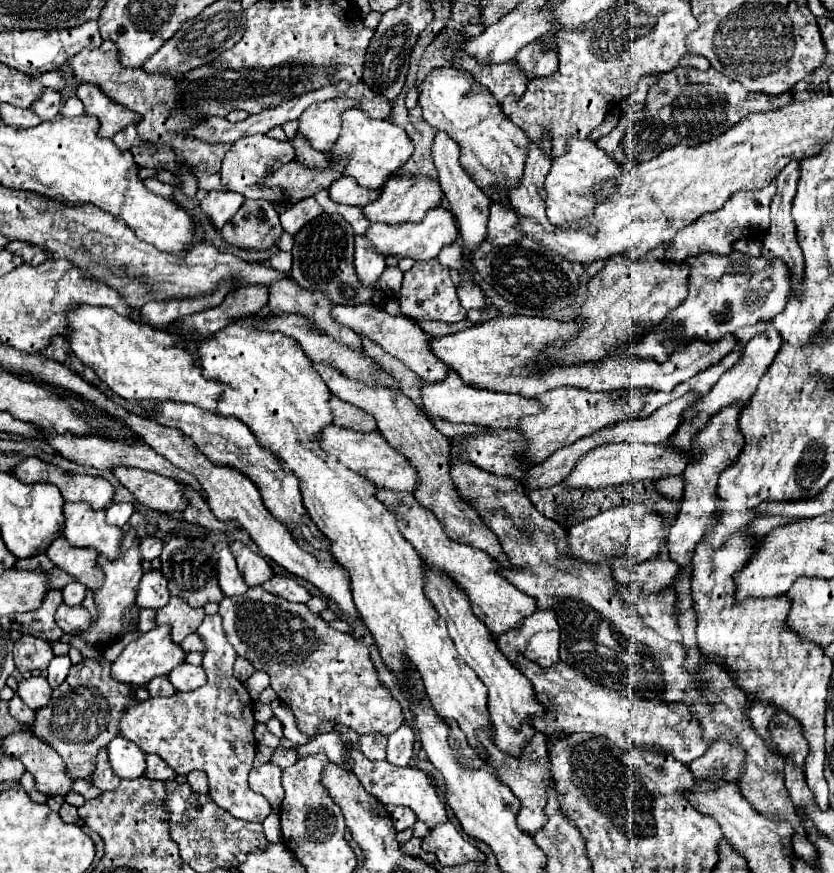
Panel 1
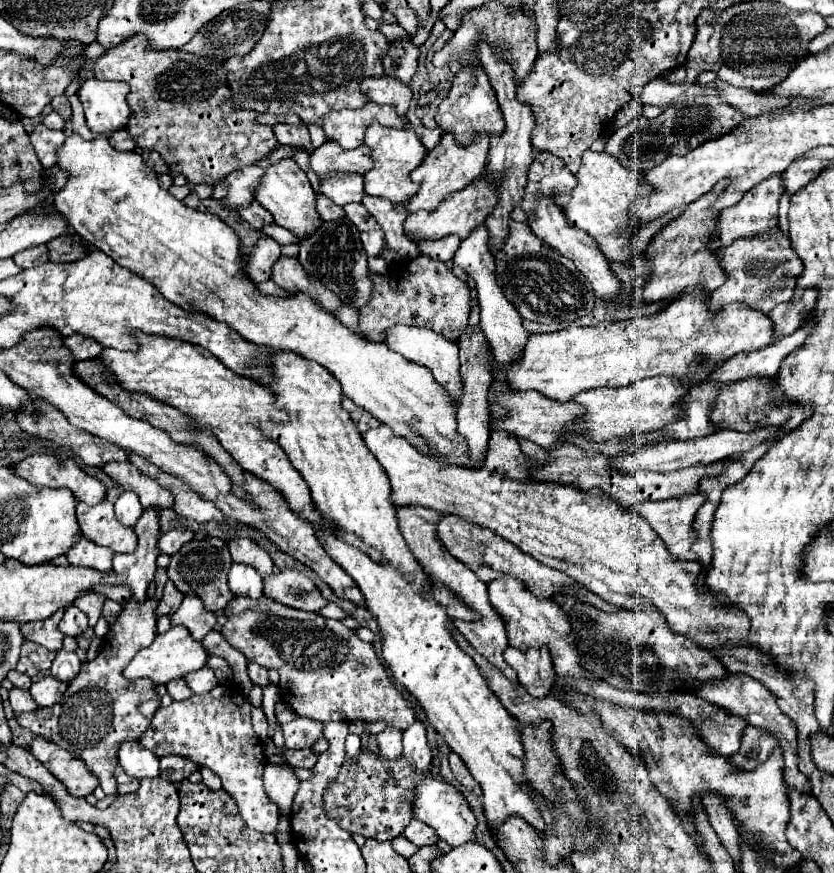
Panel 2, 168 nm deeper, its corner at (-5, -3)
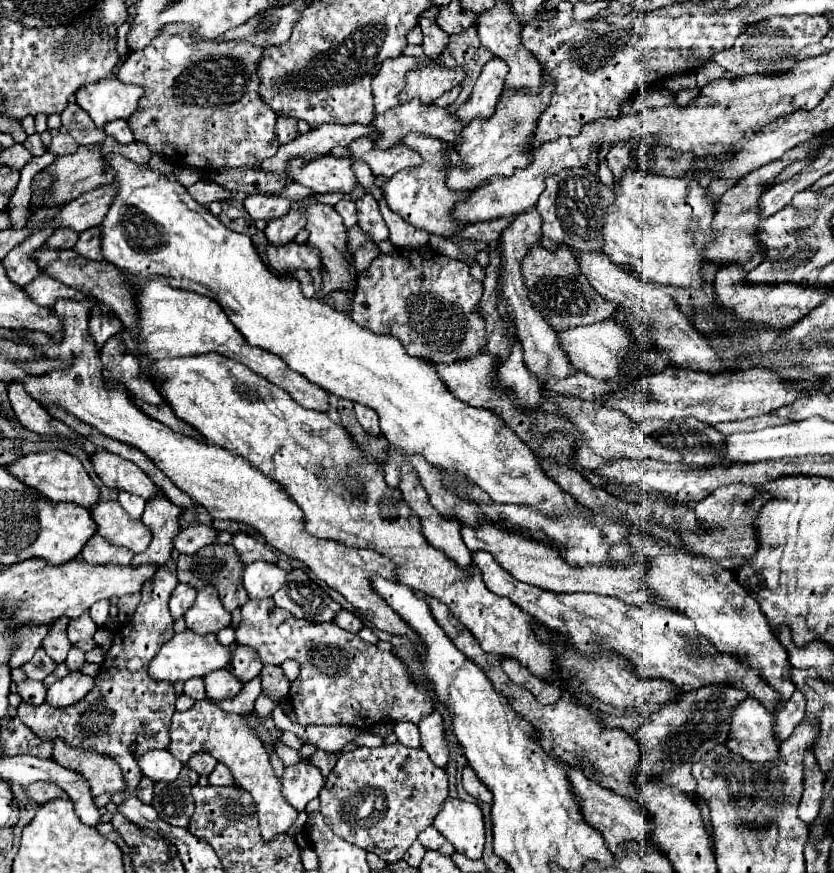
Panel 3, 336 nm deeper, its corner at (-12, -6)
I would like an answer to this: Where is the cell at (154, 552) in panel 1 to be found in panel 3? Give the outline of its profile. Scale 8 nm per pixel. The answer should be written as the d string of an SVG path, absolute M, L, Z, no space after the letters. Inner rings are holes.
M190 525L174 537L174 549L180 553L196 553L198 549L214 543L216 535L218 531L208 525Z

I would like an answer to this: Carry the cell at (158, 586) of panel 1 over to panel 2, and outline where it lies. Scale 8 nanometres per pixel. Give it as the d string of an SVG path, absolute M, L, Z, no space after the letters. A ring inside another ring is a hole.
M169 580L169 582L167 582L167 586L165 586L165 592L163 592L163 598L159 600L157 616L163 616L163 614L171 616L171 614L179 608L181 600L183 600L183 594L181 594L181 592L175 588L175 584Z

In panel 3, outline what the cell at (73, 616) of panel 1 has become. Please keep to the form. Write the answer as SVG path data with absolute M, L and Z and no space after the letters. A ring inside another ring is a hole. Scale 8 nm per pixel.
M84 613L84 615L80 615L80 617L76 617L76 619L70 621L70 625L68 625L68 639L72 643L92 639L94 633L96 633L96 629L98 629L96 623L90 619L88 613Z

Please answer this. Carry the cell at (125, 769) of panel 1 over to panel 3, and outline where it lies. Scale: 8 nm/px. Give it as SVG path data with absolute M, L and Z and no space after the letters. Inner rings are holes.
M148 751L138 759L140 771L152 781L174 781L182 769L182 763L172 757L172 753L164 751Z

